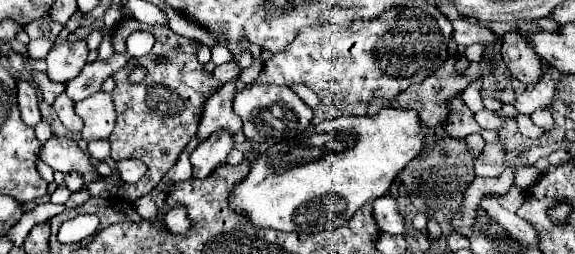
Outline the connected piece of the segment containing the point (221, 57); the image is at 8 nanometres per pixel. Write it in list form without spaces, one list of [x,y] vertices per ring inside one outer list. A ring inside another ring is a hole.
[[[214,46],[212,48],[212,62],[216,64],[216,66],[220,66],[220,64],[226,64],[226,62],[230,62],[232,60],[232,54],[228,52],[228,48],[226,46]]]

